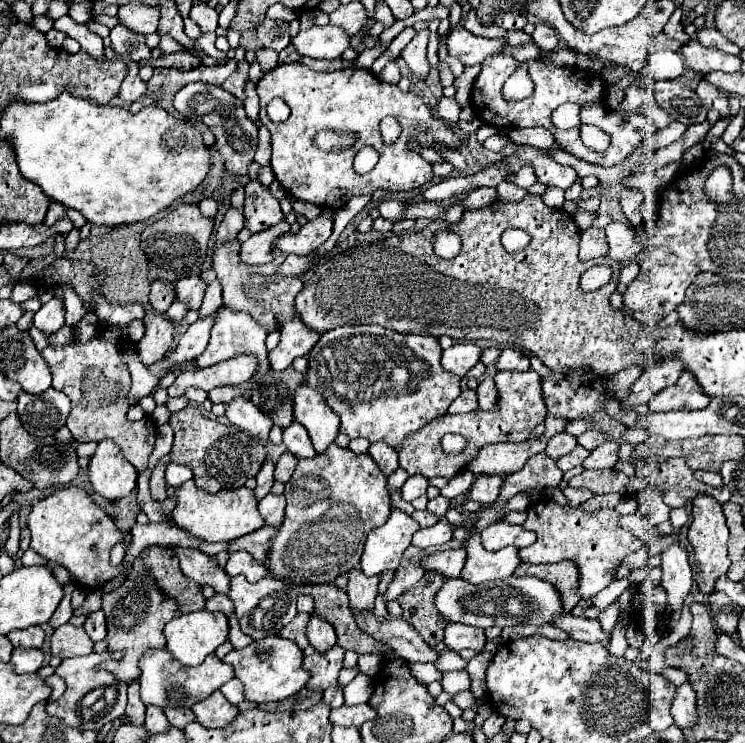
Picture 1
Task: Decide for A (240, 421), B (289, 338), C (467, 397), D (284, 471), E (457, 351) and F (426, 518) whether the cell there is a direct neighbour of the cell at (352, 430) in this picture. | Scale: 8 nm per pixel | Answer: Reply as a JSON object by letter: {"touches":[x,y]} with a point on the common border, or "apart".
{"A":"apart","B":{"touches":[313,346]},"C":{"touches":[451,402]},"D":"apart","E":{"touches":[446,370]},"F":"apart"}

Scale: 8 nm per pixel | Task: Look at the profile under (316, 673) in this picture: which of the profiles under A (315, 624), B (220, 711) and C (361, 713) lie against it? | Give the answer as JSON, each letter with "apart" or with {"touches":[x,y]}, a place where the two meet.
{"A":{"touches":[326,652]},"B":"apart","C":"apart"}

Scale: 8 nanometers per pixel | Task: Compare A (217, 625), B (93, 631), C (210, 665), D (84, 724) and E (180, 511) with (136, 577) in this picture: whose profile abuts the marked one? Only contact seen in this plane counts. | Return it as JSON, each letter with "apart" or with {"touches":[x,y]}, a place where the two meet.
{"A":{"touches":[163,629]},"B":{"touches":[106,623]},"C":{"touches":[142,656]},"D":{"touches":[114,658]},"E":"apart"}

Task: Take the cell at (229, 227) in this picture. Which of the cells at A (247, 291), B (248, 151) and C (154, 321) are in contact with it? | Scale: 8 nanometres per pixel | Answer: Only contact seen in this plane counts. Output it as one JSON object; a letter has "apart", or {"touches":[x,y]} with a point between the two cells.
{"A":{"touches":[225,241]},"B":"apart","C":"apart"}

